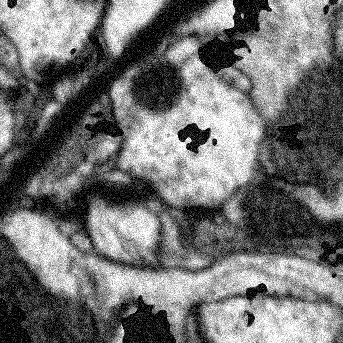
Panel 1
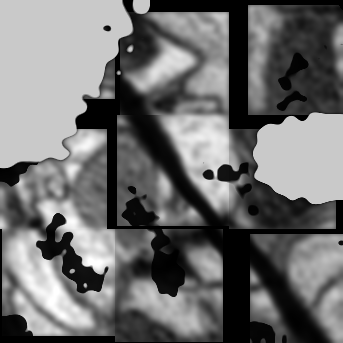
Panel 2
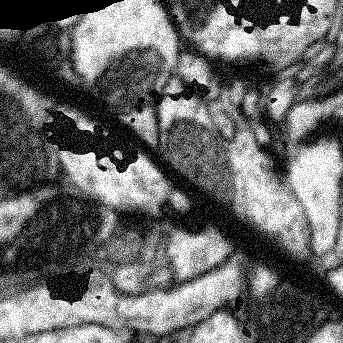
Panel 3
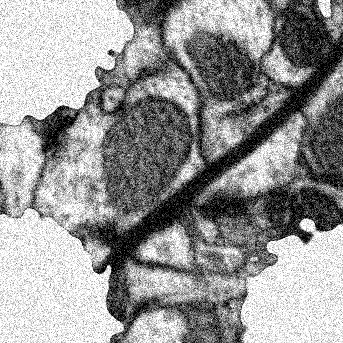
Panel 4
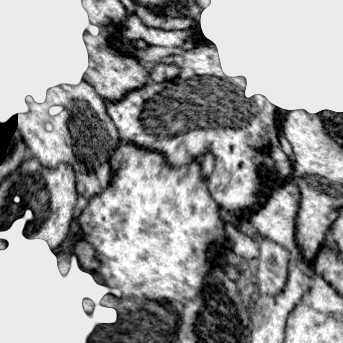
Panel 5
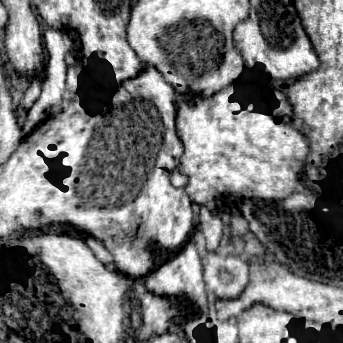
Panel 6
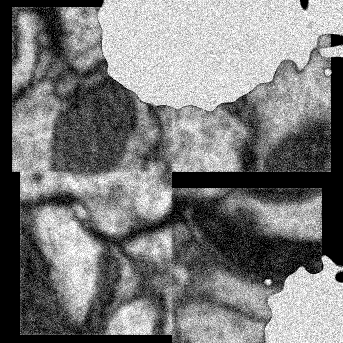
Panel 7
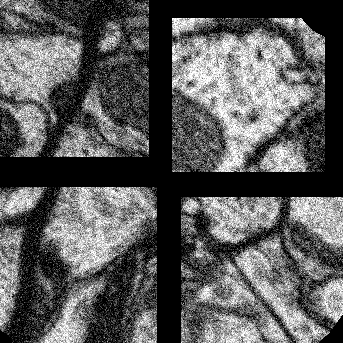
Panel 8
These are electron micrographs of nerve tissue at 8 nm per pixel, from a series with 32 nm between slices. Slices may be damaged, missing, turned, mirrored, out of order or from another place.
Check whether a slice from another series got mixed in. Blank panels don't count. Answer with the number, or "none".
none

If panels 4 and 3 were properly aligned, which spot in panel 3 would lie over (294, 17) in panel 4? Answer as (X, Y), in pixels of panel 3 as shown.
(44, 41)

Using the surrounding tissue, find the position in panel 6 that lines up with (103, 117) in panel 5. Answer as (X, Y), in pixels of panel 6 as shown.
(160, 60)

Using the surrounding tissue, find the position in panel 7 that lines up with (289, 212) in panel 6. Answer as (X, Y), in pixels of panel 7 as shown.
(227, 212)

